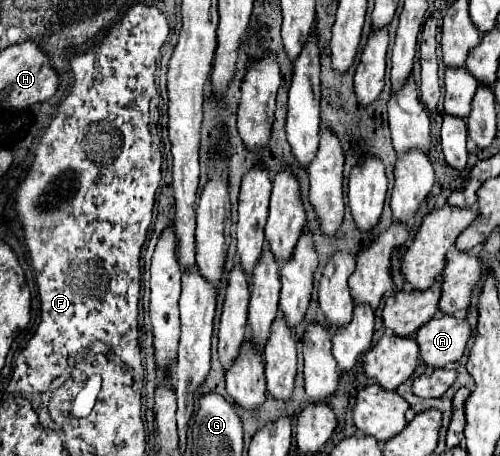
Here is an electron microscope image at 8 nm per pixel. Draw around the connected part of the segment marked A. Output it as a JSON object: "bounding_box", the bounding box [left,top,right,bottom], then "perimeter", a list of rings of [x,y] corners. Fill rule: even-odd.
{"bounding_box":[414,315,470,367],"perimeter":[[[436,315],[426,325],[422,325],[414,339],[420,347],[420,361],[426,367],[446,367],[456,363],[468,343],[470,325],[464,317]]]}

